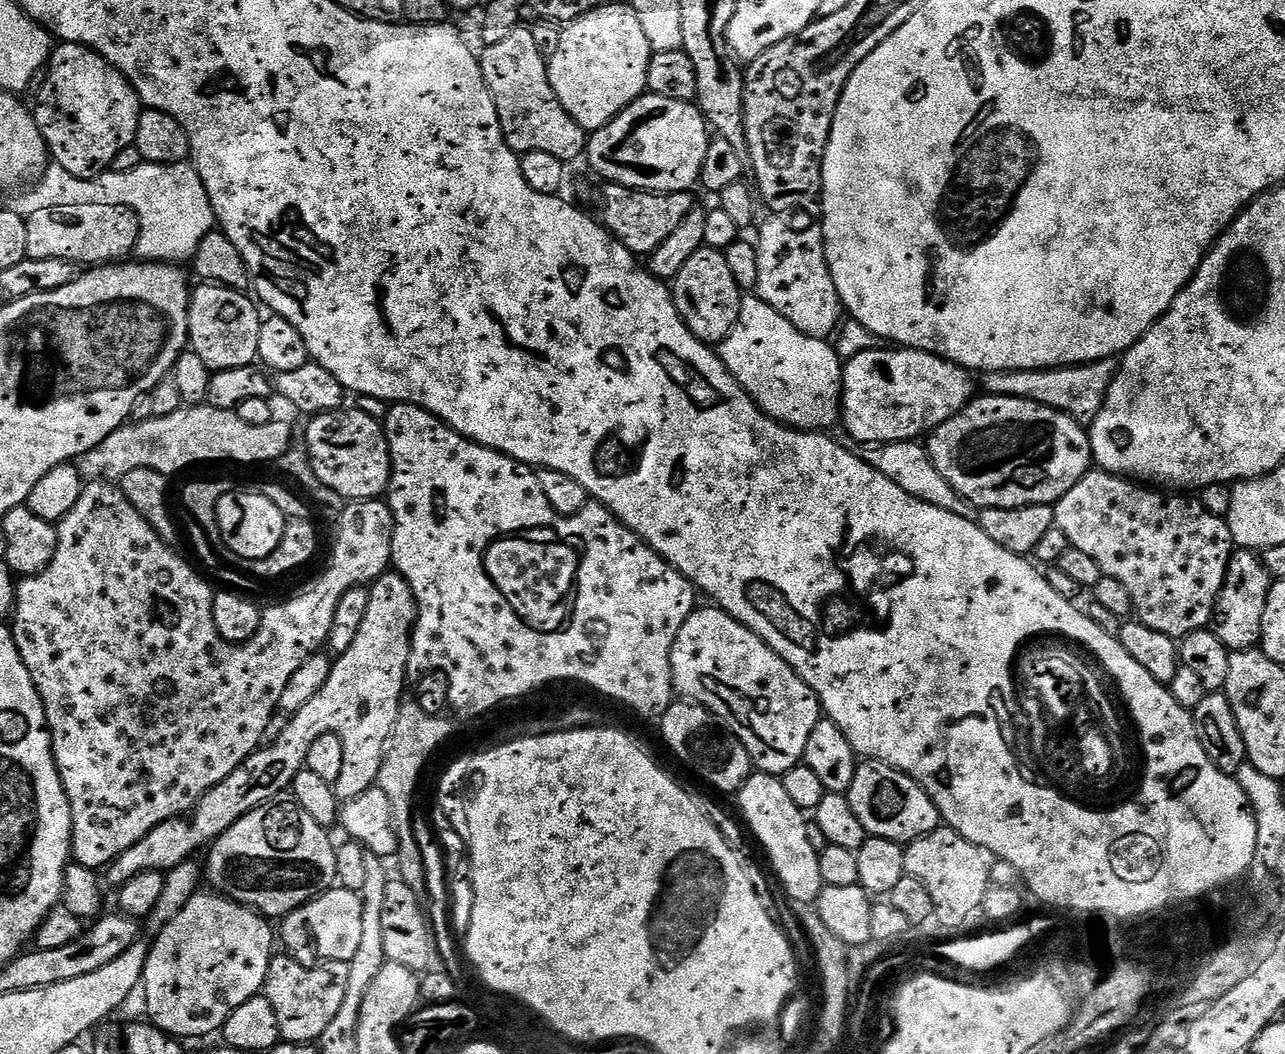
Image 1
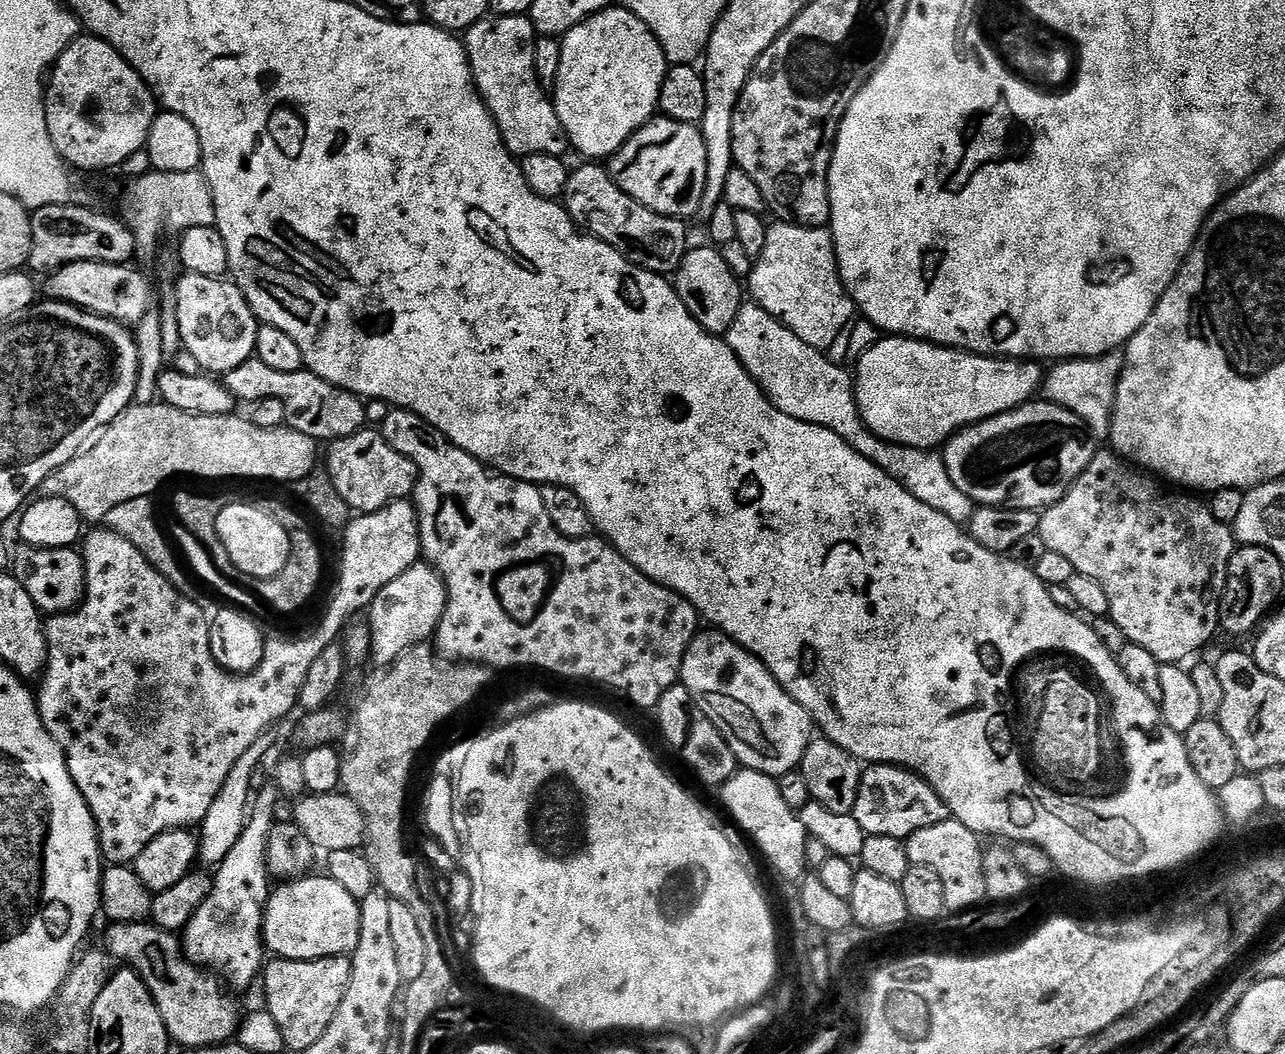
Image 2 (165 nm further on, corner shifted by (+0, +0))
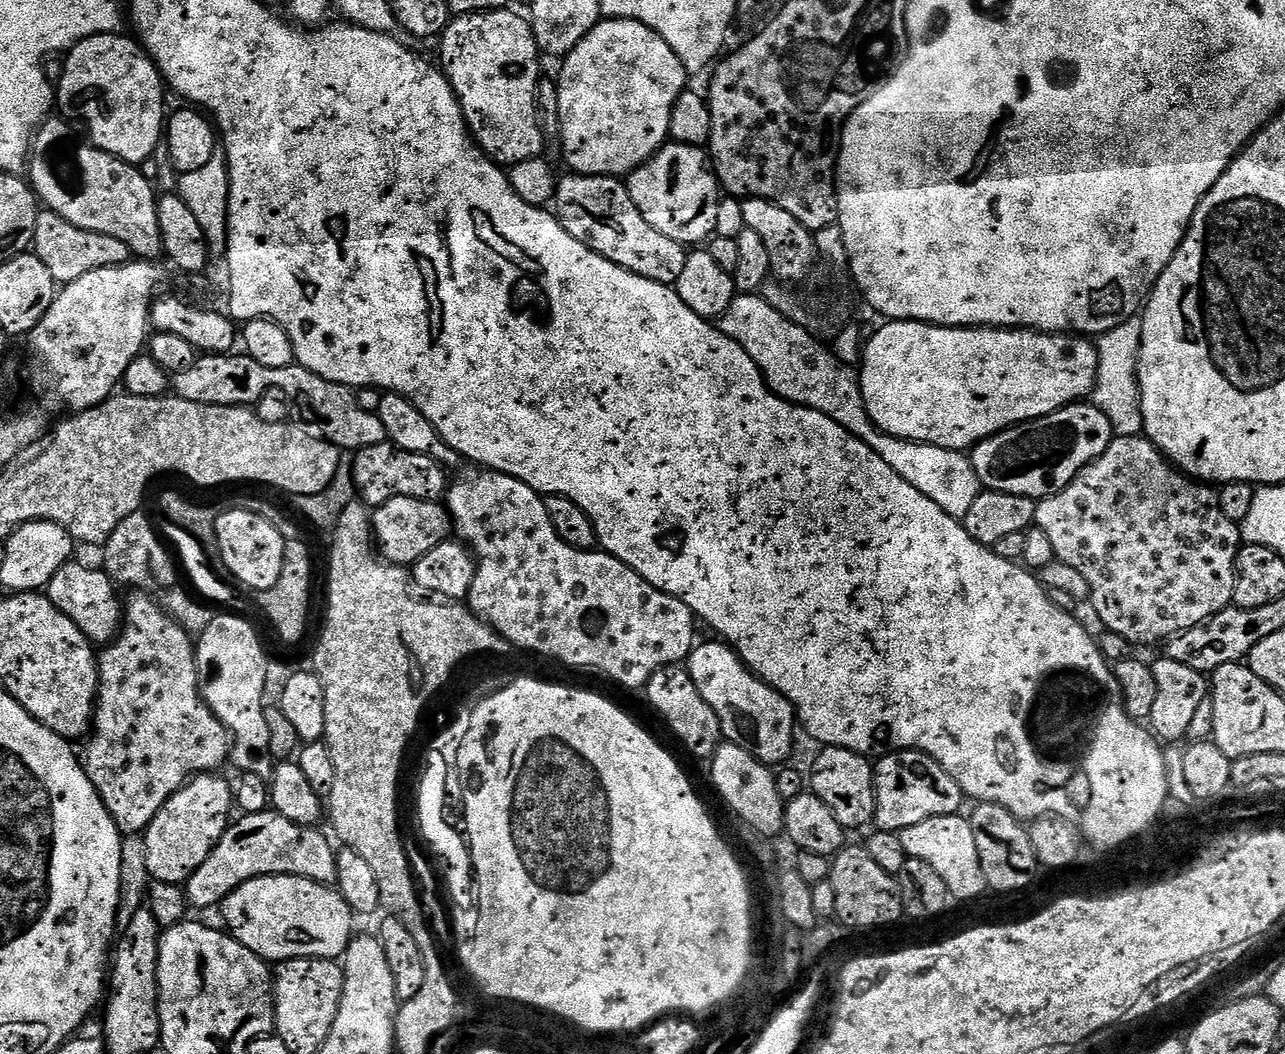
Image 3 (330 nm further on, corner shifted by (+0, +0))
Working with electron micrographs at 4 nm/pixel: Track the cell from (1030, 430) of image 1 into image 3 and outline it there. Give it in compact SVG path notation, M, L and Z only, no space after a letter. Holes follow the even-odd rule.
M1077 402L1054 414L1038 418L1031 424L1017 424L1015 428L994 434L971 449L970 455L980 483L987 491L1018 494L1039 502L1066 490L1075 476L1087 464L1098 459L1113 439L1110 418L1106 418L1106 414L1102 414L1102 410L1095 408L1091 402Z

